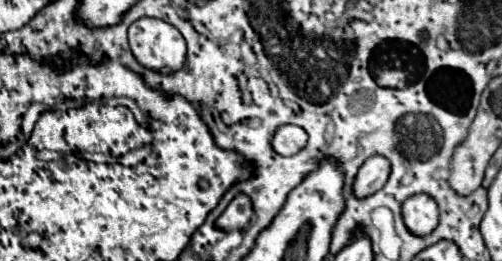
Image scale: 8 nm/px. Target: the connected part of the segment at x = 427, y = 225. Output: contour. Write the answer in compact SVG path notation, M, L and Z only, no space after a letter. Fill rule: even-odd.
M417 193L403 203L403 221L415 235L427 235L437 227L439 207L431 195Z

